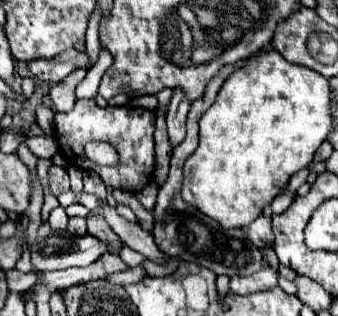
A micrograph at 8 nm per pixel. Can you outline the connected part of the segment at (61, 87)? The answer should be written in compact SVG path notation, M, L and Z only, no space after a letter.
M76 68L70 76L66 76L62 82L58 82L50 88L49 97L52 104L54 104L54 112L72 110L76 101L75 88L82 82L84 76L86 76L86 68Z

